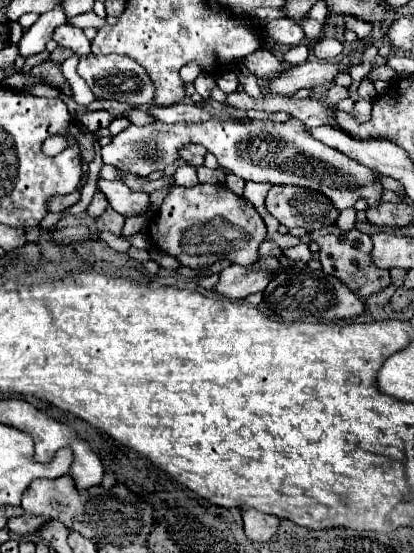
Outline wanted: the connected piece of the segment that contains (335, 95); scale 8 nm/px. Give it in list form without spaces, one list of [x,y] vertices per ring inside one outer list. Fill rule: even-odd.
[[[334,85],[334,87],[330,87],[328,91],[324,91],[324,95],[322,95],[320,101],[324,101],[324,103],[330,105],[330,107],[334,107],[338,101],[342,101],[342,99],[346,99],[346,97],[348,97],[348,89],[344,89],[344,87],[340,87],[340,85]]]

